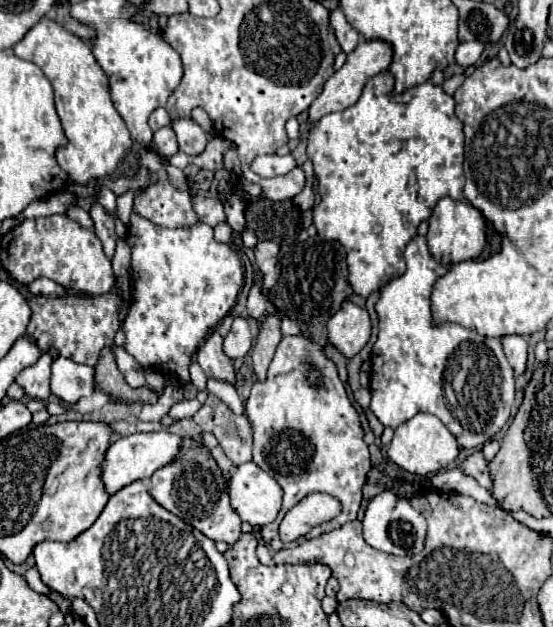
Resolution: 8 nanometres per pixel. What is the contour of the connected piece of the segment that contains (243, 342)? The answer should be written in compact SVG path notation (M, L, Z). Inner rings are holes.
M238 317L232 323L232 331L224 337L224 353L234 361L242 359L250 351L250 347L252 347L252 335L248 323L242 317Z

